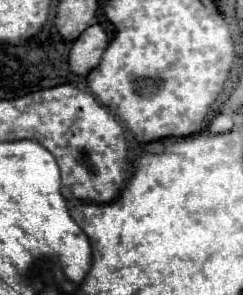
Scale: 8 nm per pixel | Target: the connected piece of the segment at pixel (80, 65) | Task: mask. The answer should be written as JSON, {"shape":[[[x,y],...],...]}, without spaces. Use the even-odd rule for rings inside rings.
{"shape":[[[90,25],[74,43],[68,57],[68,69],[76,75],[88,75],[98,67],[102,53],[108,45],[108,37],[100,25]]]}

